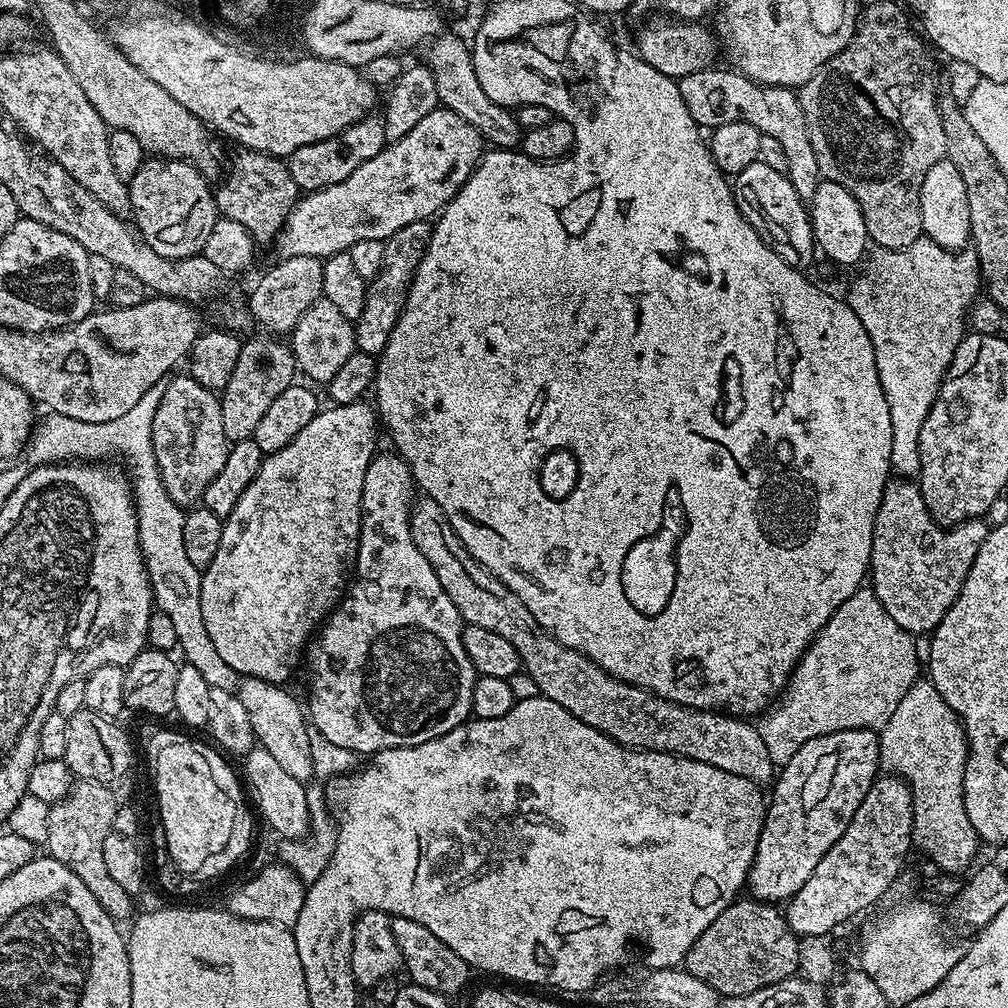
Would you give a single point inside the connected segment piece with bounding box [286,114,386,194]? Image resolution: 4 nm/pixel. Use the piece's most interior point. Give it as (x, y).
(326, 163)

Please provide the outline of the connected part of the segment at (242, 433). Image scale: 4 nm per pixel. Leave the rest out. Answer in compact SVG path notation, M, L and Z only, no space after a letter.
M260 335L264 336L252 336L241 343L238 362L234 362L234 374L230 374L230 382L226 382L226 386L219 393L222 430L229 442L252 439L254 430L258 430L258 422L261 420L262 414L266 414L266 410L274 402L274 398L278 398L278 394L282 394L282 390L289 388L298 376L296 359L292 356L291 347L285 341L283 344L280 341L283 339L277 338L275 335Z

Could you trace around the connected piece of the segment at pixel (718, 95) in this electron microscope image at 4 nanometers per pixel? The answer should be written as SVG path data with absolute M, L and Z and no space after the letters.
M713 66L694 74L686 74L679 77L678 83L682 102L686 102L686 110L690 114L690 118L694 118L694 122L701 129L711 130L726 122L750 122L760 131L761 136L769 136L777 140L782 145L782 150L786 150L786 166L788 167L786 175L794 186L794 190L798 190L798 198L805 202L812 201L814 190L818 190L822 177L818 170L818 157L814 154L814 145L810 143L810 130L806 126L806 114L802 114L799 95L793 89L759 84L757 80L752 80L728 66L725 68Z

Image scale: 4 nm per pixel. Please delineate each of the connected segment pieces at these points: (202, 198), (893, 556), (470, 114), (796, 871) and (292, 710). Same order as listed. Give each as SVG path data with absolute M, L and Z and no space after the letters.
M167 158L145 159L138 174L134 174L134 178L127 181L130 206L132 207L131 219L134 221L134 227L140 239L148 243L150 250L154 250L154 254L158 254L162 258L177 260L203 253L206 238L210 235L214 222L218 219L214 188L213 185L208 184L211 184L209 177L205 176L196 165L189 164L186 160L169 160Z
M908 478L889 479L874 522L870 587L878 602L882 602L886 614L890 614L890 618L894 618L894 622L898 622L902 630L913 634L931 634L938 622L942 622L946 610L954 606L962 590L962 582L966 582L966 574L970 574L970 566L974 566L974 558L982 542L986 542L990 531L988 522L987 519L977 518L961 524L942 525L930 514L920 493L919 483Z
M444 32L436 36L428 47L430 48L426 52L424 62L434 74L440 104L478 129L480 135L491 147L517 149L524 133L523 129L511 109L504 108L487 98L481 83L478 82L478 76L474 72L469 43L454 34Z
M838 728L798 746L770 788L772 796L770 792L756 857L748 872L746 888L752 891L751 899L779 905L802 890L806 878L814 874L814 866L822 862L822 854L850 826L854 810L862 806L862 798L880 771L880 738L871 728Z
M245 676L239 681L235 694L249 715L250 726L254 729L259 747L268 750L292 777L308 782L312 776L312 768L314 769L314 736L301 701L299 704L286 691L288 690L283 685Z

